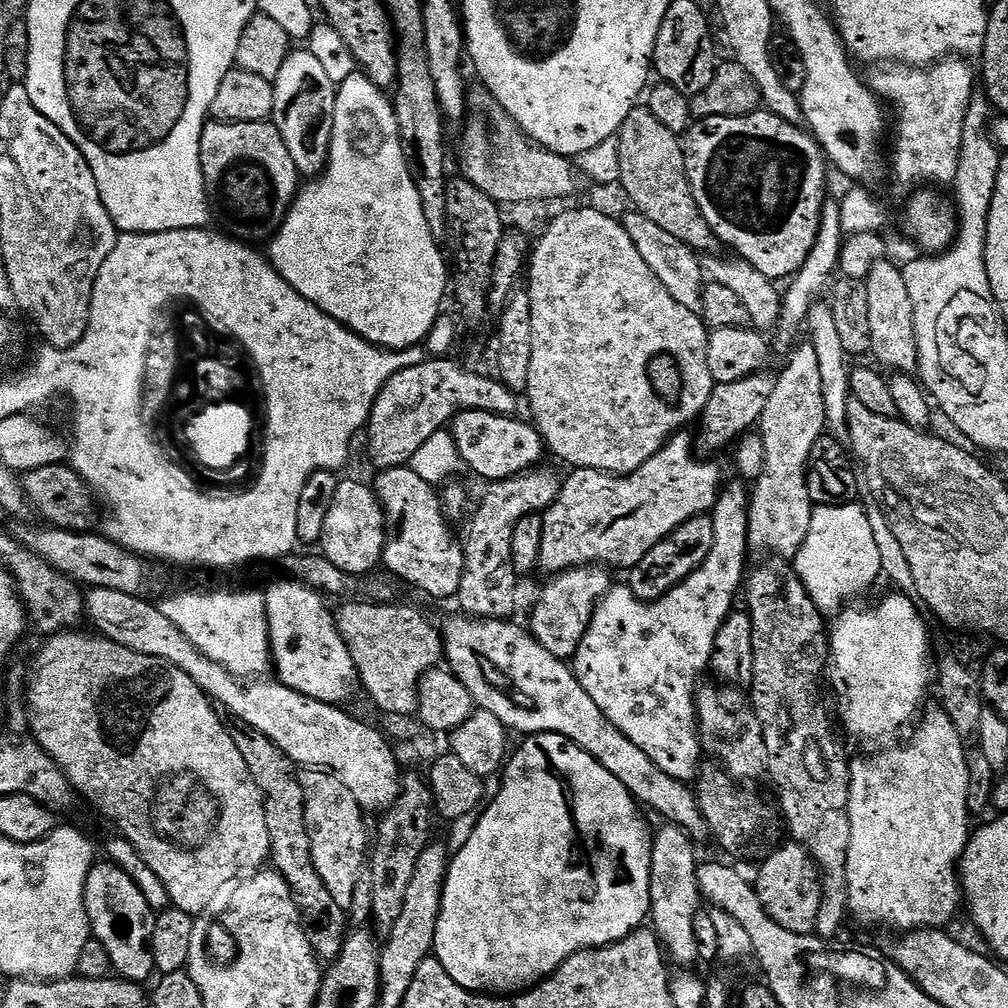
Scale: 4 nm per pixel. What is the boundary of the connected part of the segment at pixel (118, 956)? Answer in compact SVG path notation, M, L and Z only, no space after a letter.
M97 863L88 871L84 905L88 911L91 935L100 940L102 946L106 946L106 954L110 954L113 969L123 979L144 982L148 975L156 972L152 953L154 913L130 874L114 863Z

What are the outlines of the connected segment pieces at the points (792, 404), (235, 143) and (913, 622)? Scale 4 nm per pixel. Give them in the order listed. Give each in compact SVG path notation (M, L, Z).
M811 343L799 344L791 349L788 365L778 372L774 394L762 410L758 431L766 442L766 466L754 482L748 501L749 545L765 548L765 553L776 558L795 558L810 532L814 505L808 489L808 459L814 442L826 432L818 357Z
M219 122L205 123L202 130L202 138L200 139L200 165L202 166L202 174L204 175L204 187L208 189L209 197L214 201L215 207L232 223L232 228L237 237L244 242L256 242L252 240L267 241L275 236L280 223L286 218L286 214L292 208L292 201L298 195L298 185L301 183L302 177L296 171L294 166L294 158L290 158L290 150L286 150L286 142L282 142L282 134L277 130L275 123L272 122L246 122L245 124L222 124Z
M893 595L878 601L876 608L845 607L833 619L837 620L830 624L830 663L826 676L832 679L832 688L837 692L836 700L844 715L844 728L856 740L895 741L892 739L908 723L911 725L925 707L924 695L928 692L928 683L931 685L934 680L932 640L928 637L927 622L920 617L921 609L913 597Z

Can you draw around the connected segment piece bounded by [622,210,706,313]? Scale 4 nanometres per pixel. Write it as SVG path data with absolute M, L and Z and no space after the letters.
M628 210L628 213L622 216L622 223L626 234L630 234L630 242L634 242L638 254L642 254L642 259L646 261L646 266L650 266L650 270L654 270L654 274L658 274L658 282L662 282L662 286L666 286L666 290L670 290L670 295L681 306L686 306L686 310L699 313L706 283L701 257L682 242L678 242L678 238L674 238L674 234L666 234L666 230L662 230L662 226L650 222L650 218L646 218L646 214Z

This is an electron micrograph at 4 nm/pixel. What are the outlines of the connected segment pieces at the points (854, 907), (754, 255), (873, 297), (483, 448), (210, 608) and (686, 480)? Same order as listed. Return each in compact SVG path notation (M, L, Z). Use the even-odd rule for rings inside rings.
M943 707L930 708L923 713L924 721L922 716L915 725L916 733L901 748L885 747L888 748L885 752L851 765L848 911L864 924L889 924L892 928L900 928L901 933L921 928L943 929L948 926L944 924L951 922L952 915L962 908L958 869L970 835L968 752L964 748L966 740L955 729Z
M761 110L749 116L739 116L738 118L706 118L705 120L696 120L689 127L688 131L683 133L682 143L684 145L684 157L686 158L686 174L688 175L688 181L692 187L694 198L698 202L698 210L702 210L706 222L710 222L712 232L716 235L717 241L721 245L729 244L736 251L733 253L739 259L745 260L750 266L754 266L754 270L762 270L762 274L766 274L768 279L773 282L780 282L780 279L783 281L785 278L795 276L796 271L806 262L806 258L818 238L820 215L822 214L822 206L826 199L824 191L828 188L830 165L816 137L801 127L800 124L791 124L788 121L783 121L780 117L776 117L772 112Z
M885 258L874 262L874 270L870 270L868 279L864 281L868 305L870 306L870 342L872 343L871 355L876 356L875 363L885 369L893 368L896 374L912 374L918 368L918 342L914 334L914 306L910 306L910 290L906 290L906 278L901 265L891 264L891 259Z
M478 410L457 412L450 431L460 451L463 467L472 468L474 475L481 476L484 482L491 482L505 480L535 465L539 461L536 459L542 454L545 455L546 445L535 423L520 419Z
M180 592L169 600L159 601L158 607L190 642L206 658L218 662L218 666L226 666L228 672L241 678L260 678L269 671L272 663L272 647L268 637L268 619L264 605L264 592Z
M677 434L669 439L667 444L661 446L658 454L654 454L654 458L650 458L642 466L638 466L638 470L634 470L628 476L613 476L610 472L599 472L598 470L590 470L589 468L577 468L569 471L569 476L563 481L558 498L543 513L544 525L542 526L542 554L540 555L540 568L548 571L548 574L564 572L567 568L578 568L582 564L598 564L601 566L611 566L613 569L624 567L624 570L631 570L638 562L642 562L642 558L650 550L654 550L654 546L658 542L662 542L662 538L666 538L678 526L682 526L682 522L686 522L695 516L702 516L711 513L716 507L716 499L720 497L722 491L722 479L720 480L720 468L716 464L711 464L708 460L699 460L692 453L692 444L694 448L694 440L685 434Z

